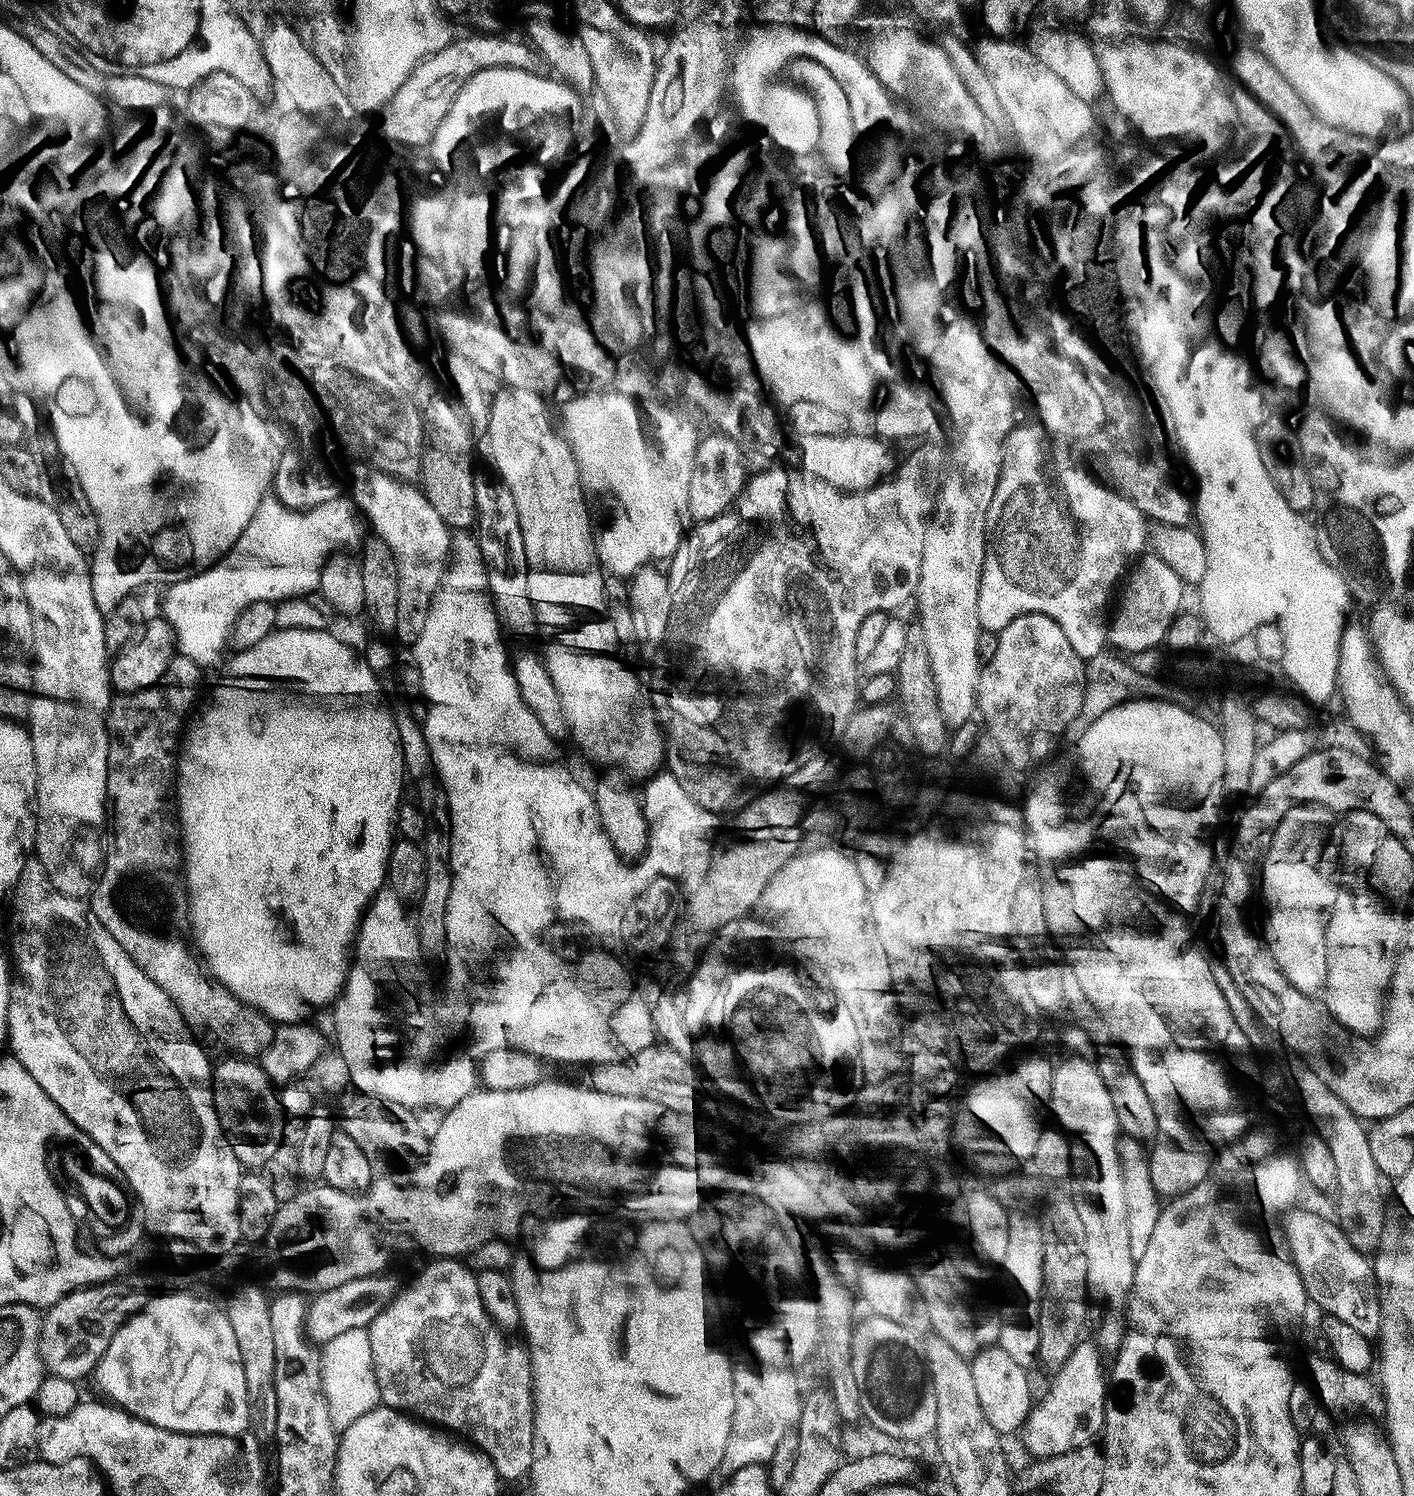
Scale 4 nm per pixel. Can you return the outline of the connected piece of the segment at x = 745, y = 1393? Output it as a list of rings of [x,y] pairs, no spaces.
[[[737,1363],[734,1374],[734,1426],[730,1430],[730,1446],[726,1446],[723,1471],[731,1474],[750,1466],[768,1466],[778,1446],[787,1435],[797,1431],[805,1397],[800,1384],[788,1370],[761,1370]]]

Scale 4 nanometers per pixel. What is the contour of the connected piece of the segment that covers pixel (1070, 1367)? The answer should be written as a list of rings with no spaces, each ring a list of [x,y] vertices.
[[[1082,1342],[1070,1354],[1070,1358],[1055,1373],[1052,1385],[1048,1393],[1033,1407],[1030,1418],[1025,1422],[1022,1429],[1024,1436],[1024,1448],[1036,1460],[1053,1460],[1059,1456],[1070,1454],[1074,1450],[1084,1448],[1087,1444],[1096,1444],[1101,1439],[1104,1430],[1104,1419],[1106,1418],[1106,1406],[1108,1405],[1108,1390],[1110,1387],[1109,1377],[1106,1375],[1105,1357],[1101,1349],[1095,1343]]]

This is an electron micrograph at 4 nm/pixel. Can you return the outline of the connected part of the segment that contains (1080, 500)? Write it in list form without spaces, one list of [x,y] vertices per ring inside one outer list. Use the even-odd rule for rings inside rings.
[[[1028,440],[1025,444],[1020,445],[1017,443],[1011,449],[1005,463],[1004,473],[998,482],[998,494],[994,494],[994,506],[990,506],[990,514],[988,515],[988,553],[986,554],[980,593],[978,594],[978,618],[983,631],[997,634],[1004,632],[1006,626],[1010,626],[1010,622],[1014,622],[1023,616],[1045,616],[1050,618],[1054,622],[1058,622],[1058,626],[1062,626],[1062,631],[1066,633],[1066,638],[1070,638],[1070,646],[1074,646],[1074,650],[1078,650],[1080,657],[1087,662],[1105,655],[1106,649],[1109,647],[1110,609],[1114,604],[1112,591],[1115,590],[1116,583],[1118,583],[1118,588],[1121,581],[1125,579],[1130,565],[1139,561],[1145,555],[1150,544],[1150,524],[1138,508],[1127,500],[1122,493],[1116,491],[1107,483],[1101,482],[1099,484],[1086,469],[1080,468],[1079,462],[1070,453],[1059,452],[1051,444],[1053,441],[1048,440]]]

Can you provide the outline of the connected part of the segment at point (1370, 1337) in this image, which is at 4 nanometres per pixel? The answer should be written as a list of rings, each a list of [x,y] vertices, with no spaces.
[[[1293,1210],[1283,1217],[1284,1240],[1288,1243],[1289,1253],[1287,1252],[1287,1255],[1302,1278],[1302,1286],[1306,1286],[1309,1301],[1315,1307],[1317,1304],[1325,1317],[1332,1316],[1341,1322],[1346,1322],[1346,1325],[1358,1330],[1358,1333],[1368,1341],[1375,1341],[1380,1335],[1382,1310],[1380,1290],[1376,1286],[1376,1270],[1373,1263],[1351,1246],[1339,1224],[1331,1219],[1328,1221],[1326,1217],[1319,1216],[1316,1212],[1300,1211]]]

